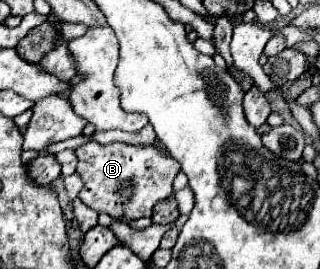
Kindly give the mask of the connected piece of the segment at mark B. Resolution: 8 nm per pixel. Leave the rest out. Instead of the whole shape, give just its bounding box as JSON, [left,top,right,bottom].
[75,141,179,217]

